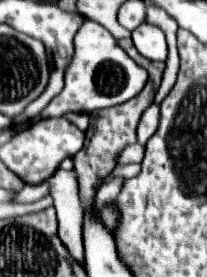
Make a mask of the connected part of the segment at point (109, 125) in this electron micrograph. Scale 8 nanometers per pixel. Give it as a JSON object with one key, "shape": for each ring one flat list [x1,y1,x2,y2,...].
{"shape":[[142,56,142,68,148,72,148,84,142,88,140,96,134,96,128,100,128,104,122,104,120,108,108,108,108,112,96,112,96,116,90,116,90,128,86,130,86,142,84,148,74,156,74,170,78,172,78,182,80,182,80,200,82,204,90,204,96,192,96,186,100,184,102,178,106,178,112,168,116,166,116,156,118,152,126,146,136,142,136,126,142,116,142,112,154,102,154,94,160,86,162,72,164,72,164,62,152,62]]}

